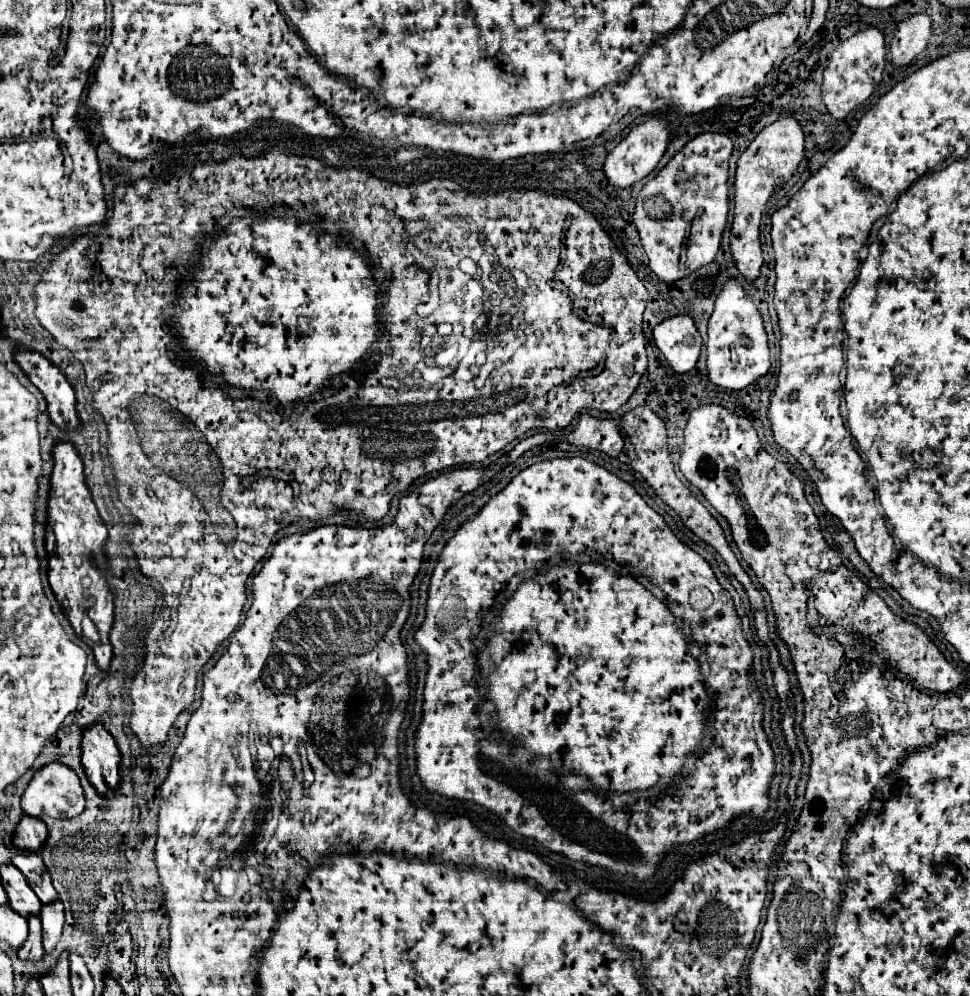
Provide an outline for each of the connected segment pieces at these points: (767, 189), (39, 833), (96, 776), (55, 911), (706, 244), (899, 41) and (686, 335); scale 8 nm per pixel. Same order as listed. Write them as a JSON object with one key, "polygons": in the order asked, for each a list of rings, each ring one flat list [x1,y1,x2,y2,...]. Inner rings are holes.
{"polygons":[[[784,117,762,129,750,147,740,155,736,181,734,181,734,221,730,229,730,251,736,269,754,283,762,267,762,249,760,249,760,219,766,209,770,195,778,181,790,179,800,161,804,159,804,133,792,117]],[[24,815,22,821,18,823,18,829,14,829,12,837,14,837,14,845,18,849,38,853,48,837,48,831,46,831,46,825,38,817]],[[98,721,82,733,82,767,100,795,120,785,120,751,114,737]],[[56,899,50,905,42,905,40,909,40,921,42,921,42,943,44,949,54,949,64,927,64,907,62,901]],[[702,132,650,179,636,197,634,225,650,259,650,269,666,283,674,283,714,261,728,219,728,159,732,139]],[[910,15,898,23,894,37,890,41,890,61,896,67,908,65,916,59,928,45,932,35,932,21,928,15]],[[676,315,658,323,652,331,654,343,676,373,688,373,702,349,702,337,690,315]]]}

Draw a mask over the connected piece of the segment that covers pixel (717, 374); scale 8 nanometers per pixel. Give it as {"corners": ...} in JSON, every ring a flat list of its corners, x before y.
{"corners":[[730,279,716,299,716,309,708,321,706,355,708,379,722,389,746,389,770,369,768,337,764,331,762,317,736,279]]}

